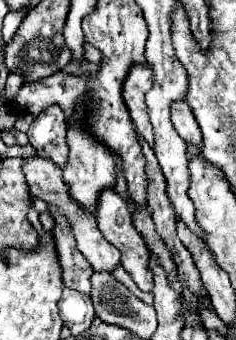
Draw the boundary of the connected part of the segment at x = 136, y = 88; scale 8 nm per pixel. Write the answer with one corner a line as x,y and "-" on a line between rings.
136,64
126,82
124,82
124,102
130,110
130,118
136,124
136,132
150,144
154,146
154,132
148,116
148,106
144,102
144,94
152,88
152,70
148,64

